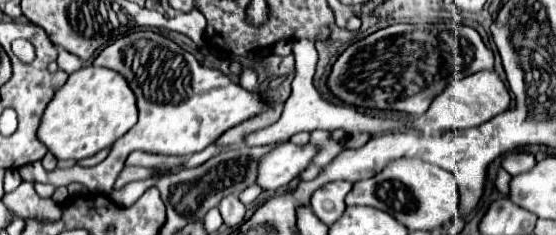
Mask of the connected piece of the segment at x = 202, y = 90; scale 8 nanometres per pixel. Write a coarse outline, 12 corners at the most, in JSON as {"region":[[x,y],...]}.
{"region":[[153,30],[107,46],[137,124],[93,168],[25,180],[109,194],[131,152],[191,156],[267,108]]}

